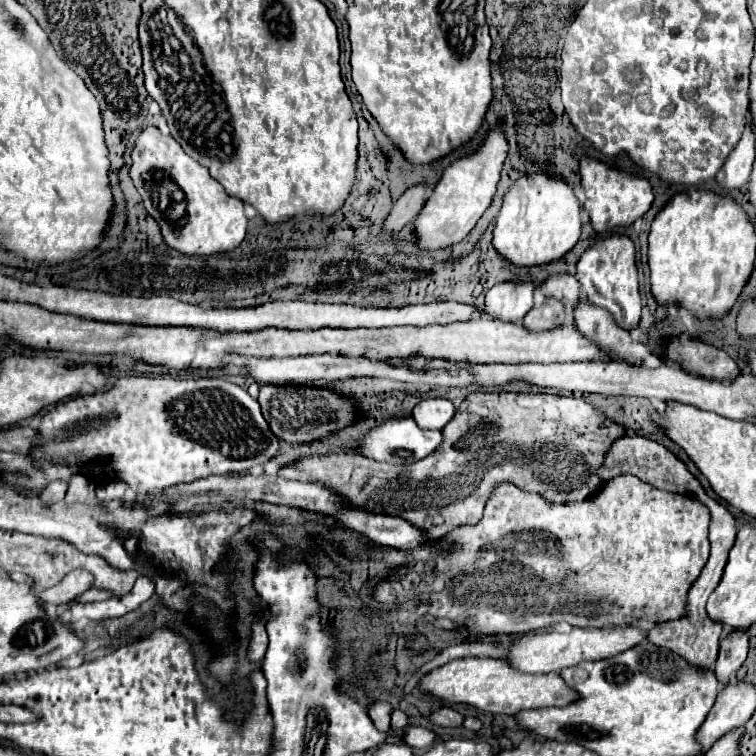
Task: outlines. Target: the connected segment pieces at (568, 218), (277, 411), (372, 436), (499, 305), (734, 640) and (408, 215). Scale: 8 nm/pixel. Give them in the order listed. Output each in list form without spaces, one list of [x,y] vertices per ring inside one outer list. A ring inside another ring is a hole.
[[[530,172],[522,174],[504,196],[504,204],[496,218],[494,246],[506,260],[516,266],[546,264],[562,258],[580,238],[582,204],[574,196],[574,190],[558,174]]]
[[[264,384],[260,388],[258,402],[260,402],[262,414],[264,414],[270,430],[276,434],[276,438],[280,438],[292,446],[322,440],[322,438],[330,436],[332,432],[338,432],[346,426],[356,424],[362,418],[360,408],[356,406],[354,398],[348,398],[340,392],[332,392],[326,388],[314,388],[314,386]]]
[[[400,418],[400,420],[388,420],[380,428],[368,432],[362,442],[362,448],[350,450],[350,454],[360,454],[388,464],[412,464],[426,458],[428,454],[434,454],[440,442],[442,442],[442,430],[422,430],[412,418]]]
[[[500,282],[486,294],[484,314],[504,320],[518,322],[534,306],[534,284],[532,282]]]
[[[740,630],[740,634],[726,634],[720,642],[720,654],[716,660],[716,676],[720,684],[728,684],[734,672],[742,666],[748,654],[748,630]]]
[[[420,182],[420,184],[414,184],[410,186],[394,204],[388,220],[384,222],[384,230],[388,232],[396,232],[396,230],[402,230],[424,206],[424,200],[426,200],[426,184]]]

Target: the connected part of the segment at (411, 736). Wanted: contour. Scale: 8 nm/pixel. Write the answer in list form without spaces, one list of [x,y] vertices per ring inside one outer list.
[[[410,728],[405,736],[405,742],[416,749],[429,749],[436,737],[436,734],[428,728]]]

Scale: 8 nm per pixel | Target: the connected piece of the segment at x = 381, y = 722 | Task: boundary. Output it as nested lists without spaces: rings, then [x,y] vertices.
[[[372,700],[372,702],[368,704],[368,714],[370,714],[374,726],[376,726],[380,732],[388,732],[392,712],[394,712],[394,706],[392,706],[390,702],[378,702],[378,700]]]

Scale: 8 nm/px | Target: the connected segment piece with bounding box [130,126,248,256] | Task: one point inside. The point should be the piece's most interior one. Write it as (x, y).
(197, 217)

